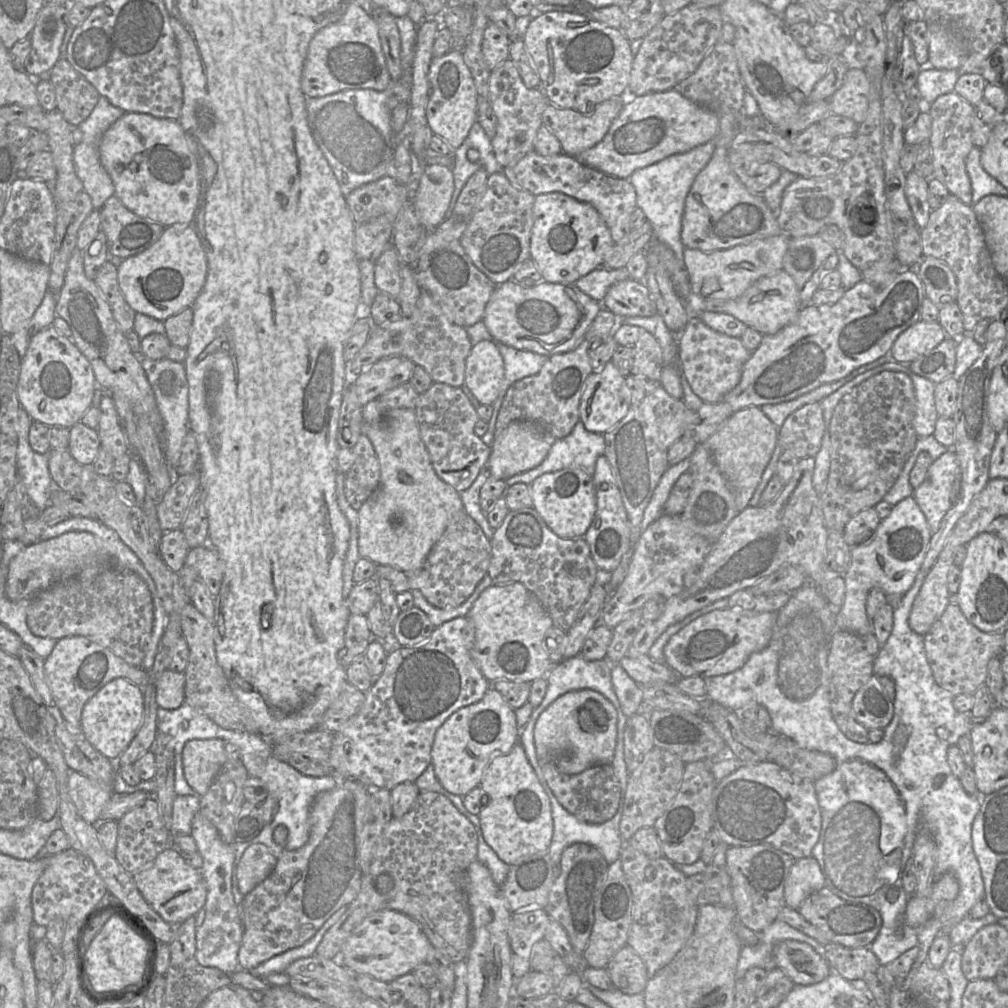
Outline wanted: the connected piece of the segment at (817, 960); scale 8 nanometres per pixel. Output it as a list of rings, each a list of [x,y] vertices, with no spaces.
[[[797,940],[778,942],[774,946],[774,960],[795,985],[818,983],[832,972],[825,957],[808,943]]]

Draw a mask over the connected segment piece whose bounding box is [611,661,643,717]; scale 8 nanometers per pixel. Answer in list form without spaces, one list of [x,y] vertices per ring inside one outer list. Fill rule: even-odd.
[[[619,661],[611,672],[613,689],[619,701],[619,707],[626,716],[638,714],[638,708],[643,701],[642,691],[630,676],[626,673]]]

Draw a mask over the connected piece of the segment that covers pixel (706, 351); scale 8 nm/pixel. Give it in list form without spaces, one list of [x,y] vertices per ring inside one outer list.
[[[693,317],[676,335],[676,362],[680,368],[682,378],[686,381],[694,394],[704,403],[718,403],[723,396],[731,391],[740,381],[742,368],[751,352],[742,344],[740,338],[731,337],[708,327],[699,317]]]

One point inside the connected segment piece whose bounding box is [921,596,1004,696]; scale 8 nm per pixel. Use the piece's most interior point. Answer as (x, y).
(958, 653)

